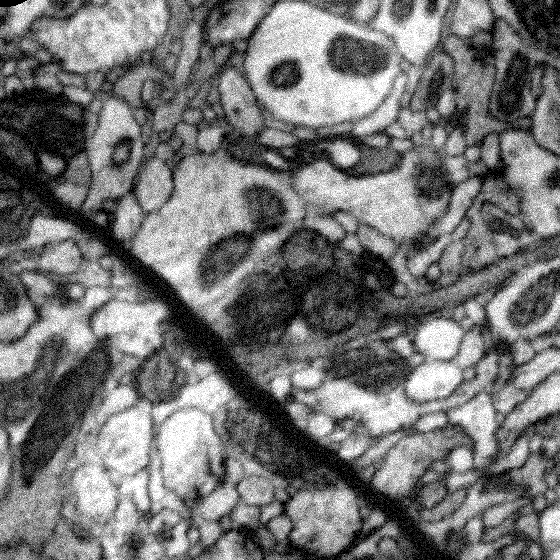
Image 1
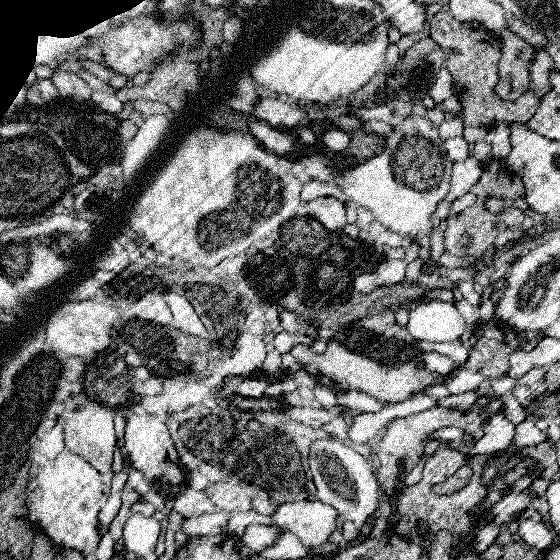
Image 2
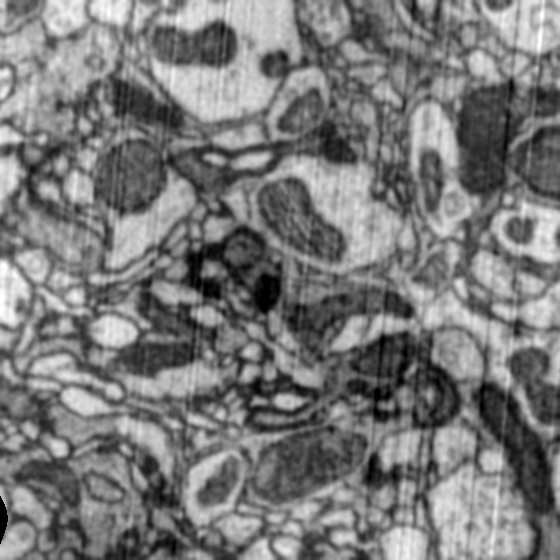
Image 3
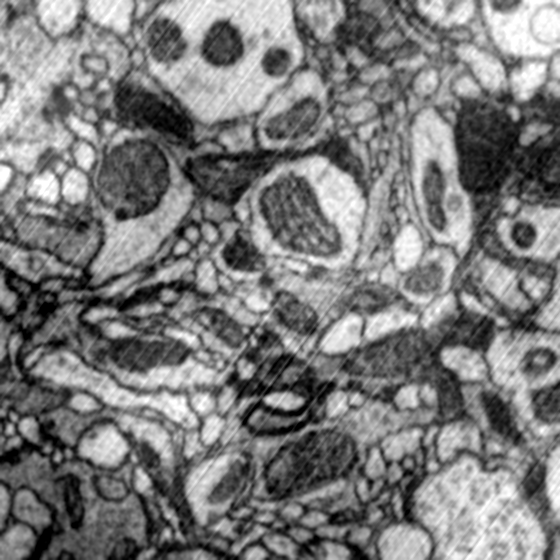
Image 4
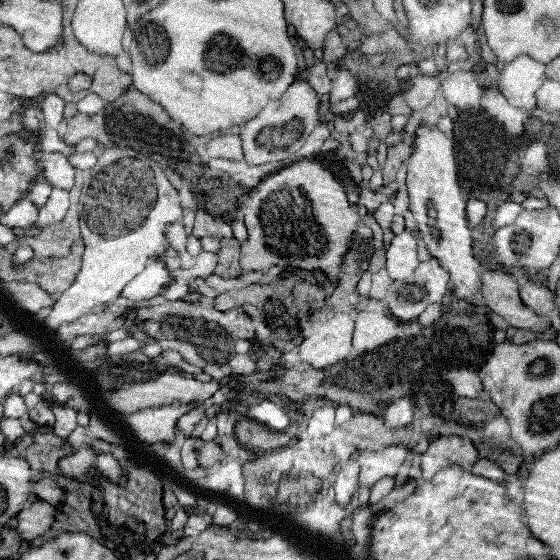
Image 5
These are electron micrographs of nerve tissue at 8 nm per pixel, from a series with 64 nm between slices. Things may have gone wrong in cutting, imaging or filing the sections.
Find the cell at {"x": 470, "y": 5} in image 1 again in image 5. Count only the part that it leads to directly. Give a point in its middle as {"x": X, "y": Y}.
{"x": 40, "y": 22}

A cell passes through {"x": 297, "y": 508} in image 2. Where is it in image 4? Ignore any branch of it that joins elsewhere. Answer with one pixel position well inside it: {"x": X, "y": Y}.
{"x": 232, "y": 530}

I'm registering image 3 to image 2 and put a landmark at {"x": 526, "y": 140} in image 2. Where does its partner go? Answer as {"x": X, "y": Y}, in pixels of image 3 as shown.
{"x": 22, "y": 149}

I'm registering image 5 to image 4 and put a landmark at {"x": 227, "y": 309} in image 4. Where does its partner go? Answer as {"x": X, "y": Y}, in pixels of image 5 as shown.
{"x": 217, "y": 322}

